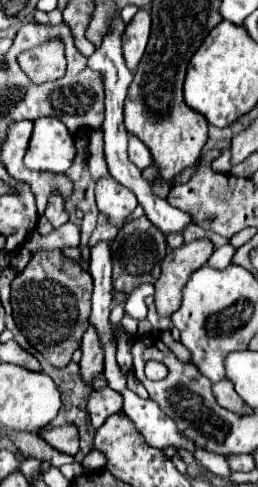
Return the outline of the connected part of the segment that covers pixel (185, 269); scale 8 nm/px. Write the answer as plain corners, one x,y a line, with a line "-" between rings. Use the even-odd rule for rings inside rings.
197,239
167,253
161,265
161,277
155,283
155,307
161,317
171,317
179,309
183,285
193,271
209,261
211,253
213,243
209,239

